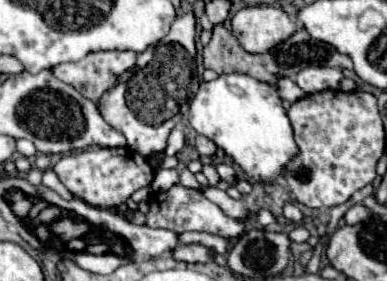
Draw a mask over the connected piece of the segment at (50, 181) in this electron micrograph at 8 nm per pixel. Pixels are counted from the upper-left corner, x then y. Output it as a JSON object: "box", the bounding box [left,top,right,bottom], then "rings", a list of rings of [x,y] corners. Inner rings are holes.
{"box":[42,169,73,200],"rings":[[[47,169],[43,173],[42,184],[58,193],[62,198],[70,200],[73,195],[66,189],[66,187],[61,183],[56,174],[52,169]]]}

